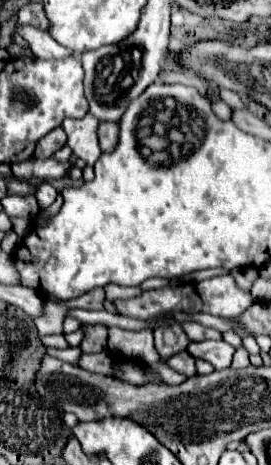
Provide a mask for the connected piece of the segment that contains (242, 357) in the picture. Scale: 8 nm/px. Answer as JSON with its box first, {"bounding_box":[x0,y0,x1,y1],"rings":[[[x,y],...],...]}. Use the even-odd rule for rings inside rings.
{"bounding_box":[231,346,249,370],"rings":[[[241,346],[241,348],[237,348],[237,352],[235,352],[235,356],[233,356],[231,368],[233,368],[233,370],[239,370],[239,368],[247,368],[247,366],[249,366],[249,354],[247,354],[247,350]]]}

